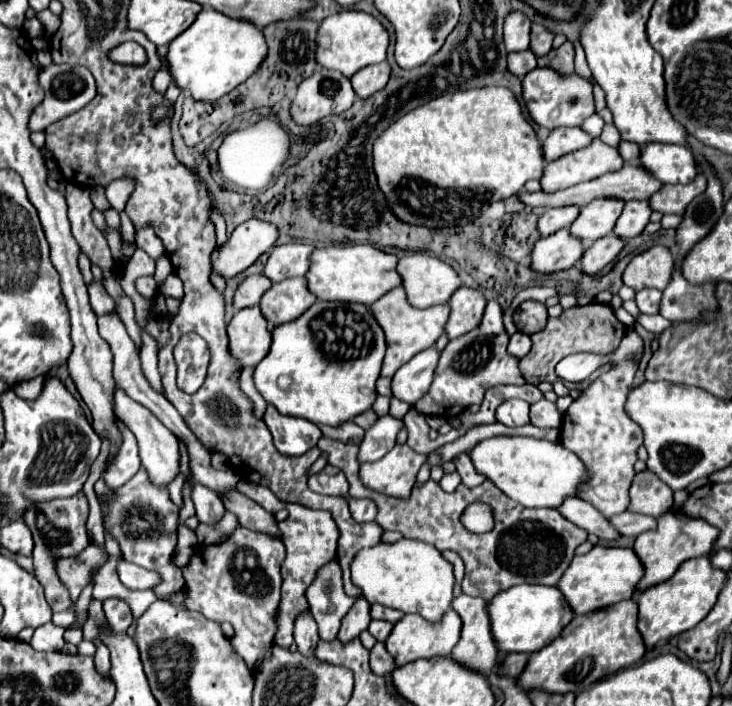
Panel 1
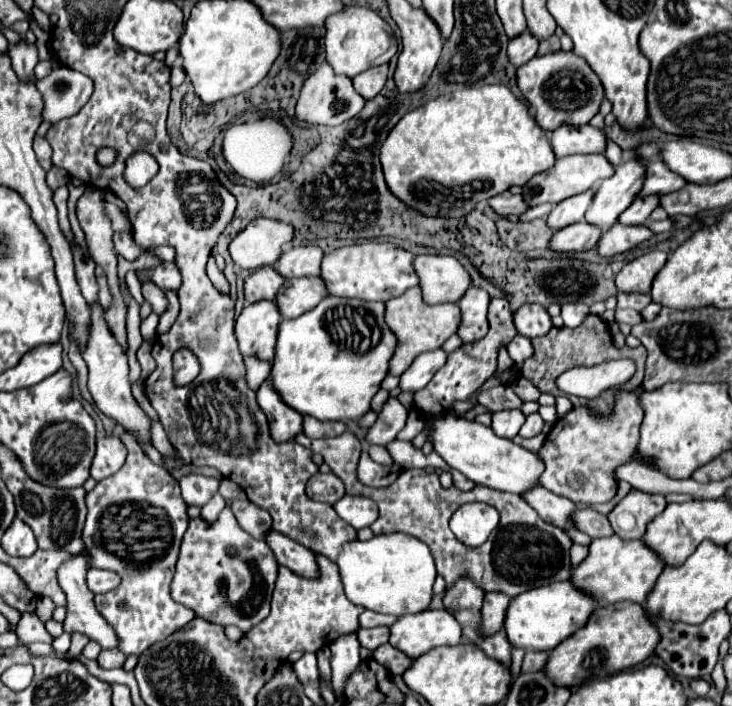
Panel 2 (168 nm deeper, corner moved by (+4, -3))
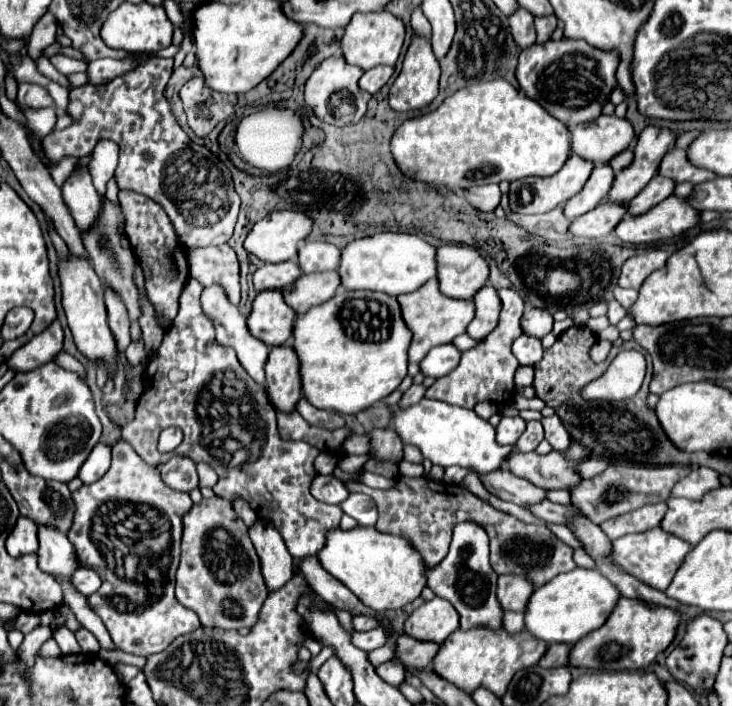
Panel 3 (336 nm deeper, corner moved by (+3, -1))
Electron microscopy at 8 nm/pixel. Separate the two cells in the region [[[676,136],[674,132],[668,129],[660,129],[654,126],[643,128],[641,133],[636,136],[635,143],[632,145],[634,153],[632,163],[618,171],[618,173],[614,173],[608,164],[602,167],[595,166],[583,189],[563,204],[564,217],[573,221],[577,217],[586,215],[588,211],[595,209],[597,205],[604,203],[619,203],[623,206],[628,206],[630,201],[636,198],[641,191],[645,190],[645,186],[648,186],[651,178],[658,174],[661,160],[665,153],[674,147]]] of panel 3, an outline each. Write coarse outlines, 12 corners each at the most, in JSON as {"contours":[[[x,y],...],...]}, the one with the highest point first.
{"contours":[[[647,126],[600,204],[628,203],[658,174],[676,134]],[[595,166],[583,189],[563,204],[573,221],[600,205],[614,171]]]}

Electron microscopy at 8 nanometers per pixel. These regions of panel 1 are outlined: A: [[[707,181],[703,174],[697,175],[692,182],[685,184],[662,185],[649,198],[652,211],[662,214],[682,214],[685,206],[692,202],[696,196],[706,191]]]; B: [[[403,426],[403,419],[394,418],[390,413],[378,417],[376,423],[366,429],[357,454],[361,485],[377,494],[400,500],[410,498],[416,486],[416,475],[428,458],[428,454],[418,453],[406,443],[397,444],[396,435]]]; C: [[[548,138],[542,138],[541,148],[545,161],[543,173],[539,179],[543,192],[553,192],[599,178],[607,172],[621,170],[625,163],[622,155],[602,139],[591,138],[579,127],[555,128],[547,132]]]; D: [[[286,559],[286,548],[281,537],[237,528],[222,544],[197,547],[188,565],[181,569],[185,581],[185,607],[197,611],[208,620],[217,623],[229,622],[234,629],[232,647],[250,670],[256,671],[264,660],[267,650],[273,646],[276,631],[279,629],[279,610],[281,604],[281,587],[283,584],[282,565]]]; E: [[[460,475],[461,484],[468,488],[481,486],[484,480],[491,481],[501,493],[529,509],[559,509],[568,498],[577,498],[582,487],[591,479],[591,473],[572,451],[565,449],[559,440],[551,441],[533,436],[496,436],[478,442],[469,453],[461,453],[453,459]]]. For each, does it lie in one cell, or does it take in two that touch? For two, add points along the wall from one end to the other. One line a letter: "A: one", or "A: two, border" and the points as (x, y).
A: one
B: two, border (396, 445), (376, 461), (367, 461), (359, 465)
C: two, border (593, 139), (584, 147), (575, 149), (545, 163)
D: one
E: two, border (469, 453), (473, 466), (487, 478)

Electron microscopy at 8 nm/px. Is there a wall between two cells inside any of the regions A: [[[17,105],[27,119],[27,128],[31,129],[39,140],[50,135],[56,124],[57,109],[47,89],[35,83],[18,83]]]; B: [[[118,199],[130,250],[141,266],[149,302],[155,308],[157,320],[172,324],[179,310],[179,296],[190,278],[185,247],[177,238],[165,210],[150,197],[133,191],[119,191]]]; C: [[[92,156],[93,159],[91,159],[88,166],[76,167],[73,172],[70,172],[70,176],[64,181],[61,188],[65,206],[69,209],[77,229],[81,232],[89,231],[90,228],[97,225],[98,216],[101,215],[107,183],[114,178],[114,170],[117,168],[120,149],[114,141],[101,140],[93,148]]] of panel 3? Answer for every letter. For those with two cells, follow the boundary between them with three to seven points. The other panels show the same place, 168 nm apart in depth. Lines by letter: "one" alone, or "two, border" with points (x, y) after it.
A: two, border (53, 106), (39, 109), (24, 108), (22, 110)
B: one
C: two, border (88, 166), (87, 170), (91, 176), (93, 186), (103, 196)

